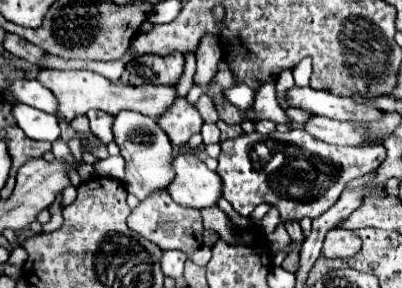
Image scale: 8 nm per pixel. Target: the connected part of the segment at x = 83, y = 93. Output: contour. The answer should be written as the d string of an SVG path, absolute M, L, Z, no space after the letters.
M40 70L38 72L38 82L42 82L48 90L54 92L58 100L58 116L60 120L70 122L76 114L86 114L88 110L102 110L110 112L116 116L122 110L134 110L150 118L158 118L172 102L176 96L176 88L168 86L130 86L124 84L122 80L110 82L106 76L96 74L96 72L66 72L66 70Z

